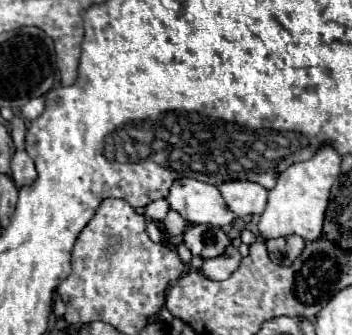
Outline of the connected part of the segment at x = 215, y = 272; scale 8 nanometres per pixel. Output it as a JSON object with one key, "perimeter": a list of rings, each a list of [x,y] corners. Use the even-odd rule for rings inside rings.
{"perimeter":[[[229,245],[223,255],[213,257],[213,259],[205,259],[201,271],[205,277],[209,277],[213,281],[223,281],[239,267],[239,261],[241,261],[241,255],[239,255],[237,247]]]}

